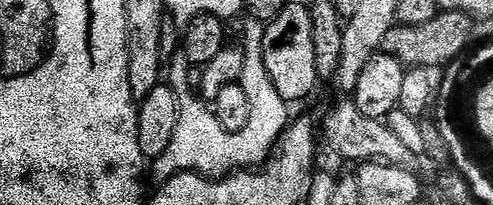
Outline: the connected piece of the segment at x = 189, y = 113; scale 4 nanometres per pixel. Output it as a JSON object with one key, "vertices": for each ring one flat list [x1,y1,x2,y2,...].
{"vertices":[[248,19,245,22,242,29,244,61,238,83,249,96,250,123,246,123,246,127,237,133,226,131,226,127,218,123,211,108,194,92,193,82,192,85,188,82,188,72,190,72,188,60,183,51,178,52,167,66,166,81,176,93,180,117,170,145,166,147,166,151,162,151,160,157,151,162,150,177,152,173,156,183,168,181,176,173,202,173,206,177,219,179,229,173,259,167,272,156,276,141,288,128,289,102,284,101,282,95,278,95,278,87,274,87,274,81,266,69,264,43,267,26,265,22,255,19]]}

